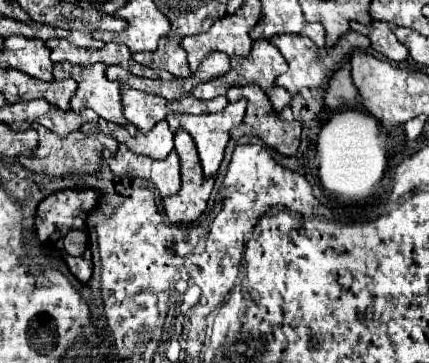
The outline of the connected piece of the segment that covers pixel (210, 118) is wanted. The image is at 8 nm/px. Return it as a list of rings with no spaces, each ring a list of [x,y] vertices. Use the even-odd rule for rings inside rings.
[[[242,97],[242,99],[234,101],[234,103],[228,103],[226,109],[222,109],[222,113],[208,113],[208,115],[170,113],[170,115],[166,115],[166,121],[168,121],[172,133],[176,133],[178,129],[186,129],[186,131],[192,135],[192,139],[194,139],[194,143],[196,143],[196,147],[198,147],[198,153],[200,153],[200,161],[202,161],[202,167],[204,167],[204,175],[206,175],[206,177],[214,177],[214,175],[218,173],[220,163],[222,163],[224,149],[226,149],[226,145],[228,145],[228,141],[230,141],[228,131],[230,131],[232,127],[236,127],[236,125],[242,123],[244,113],[246,113],[246,99]]]

